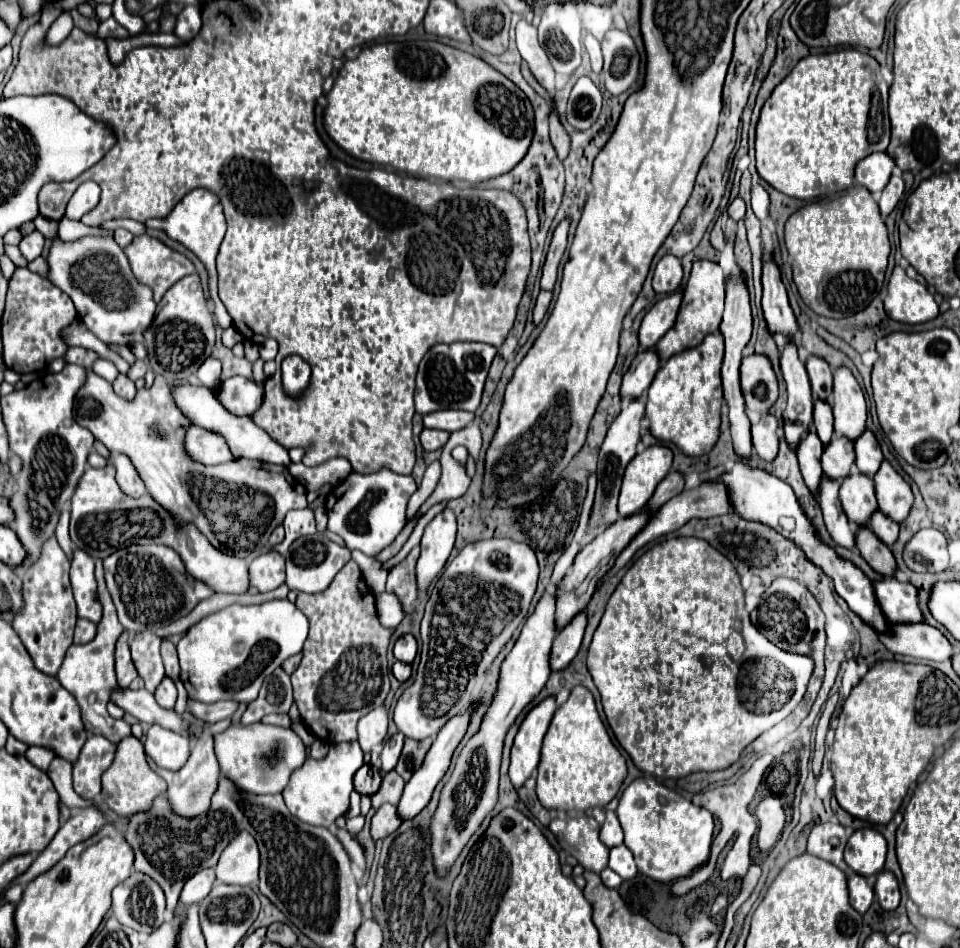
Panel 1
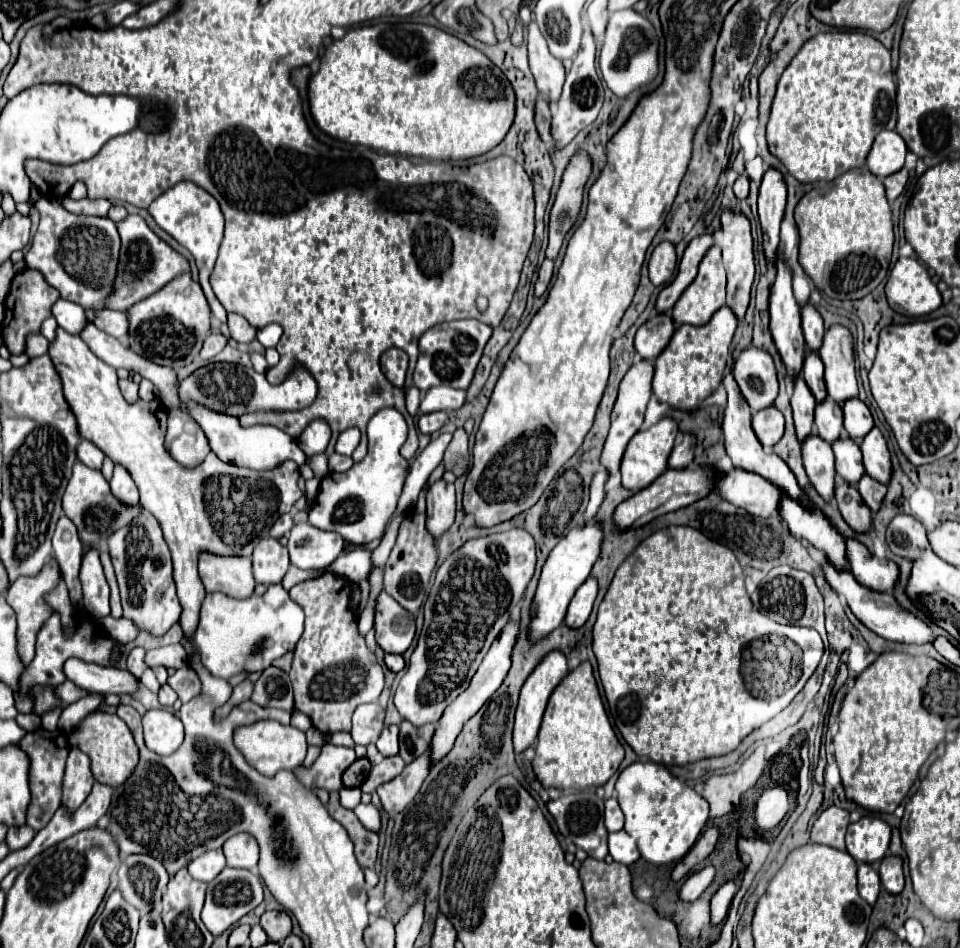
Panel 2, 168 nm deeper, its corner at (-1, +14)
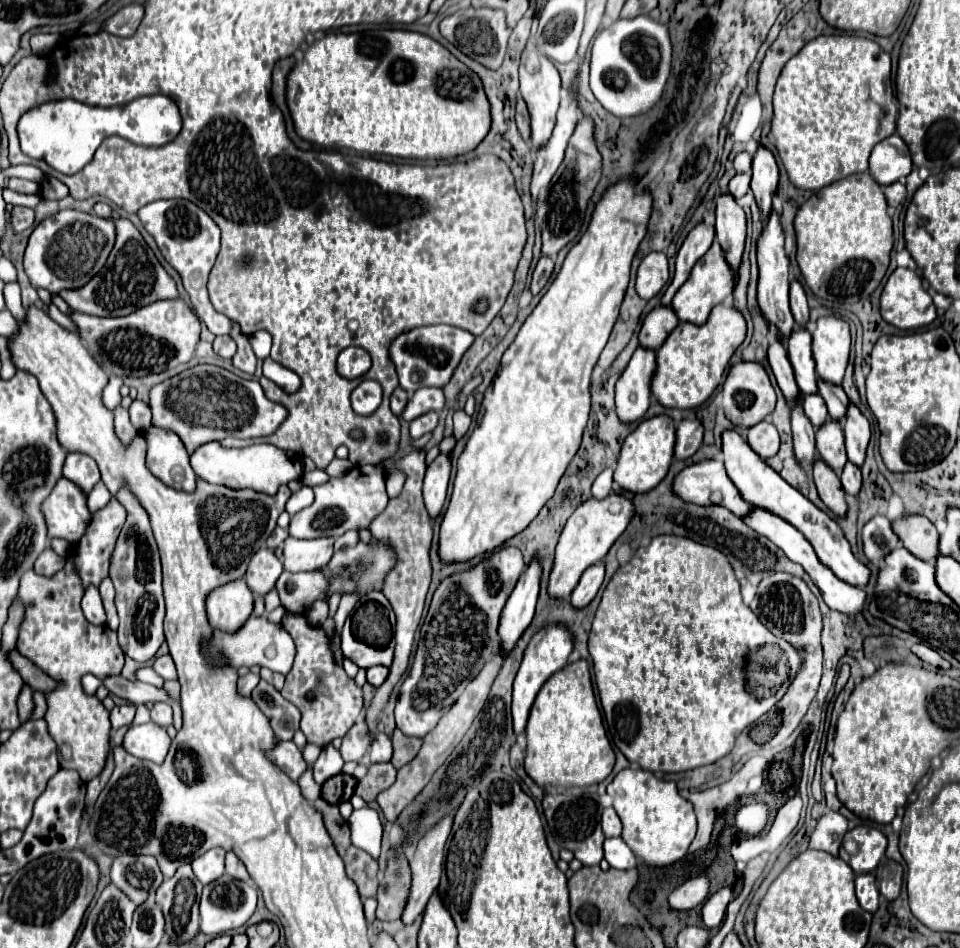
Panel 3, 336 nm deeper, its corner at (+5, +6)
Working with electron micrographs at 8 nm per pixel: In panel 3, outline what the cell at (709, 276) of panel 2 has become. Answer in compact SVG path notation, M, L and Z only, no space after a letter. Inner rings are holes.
M714 240L714 244L710 246L710 250L694 264L690 278L680 286L680 290L674 294L672 298L672 308L678 314L678 318L682 322L692 322L692 324L704 324L712 312L712 308L720 302L724 302L734 290L734 272L730 268L730 264L724 258L724 252L718 244L718 240Z

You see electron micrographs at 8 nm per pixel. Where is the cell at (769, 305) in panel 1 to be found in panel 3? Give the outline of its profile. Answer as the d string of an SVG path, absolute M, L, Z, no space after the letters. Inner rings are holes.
M758 146L752 158L750 188L756 196L758 206L766 216L768 216L768 210L772 210L772 194L776 192L776 186L778 186L778 166L776 166L774 154L768 148Z

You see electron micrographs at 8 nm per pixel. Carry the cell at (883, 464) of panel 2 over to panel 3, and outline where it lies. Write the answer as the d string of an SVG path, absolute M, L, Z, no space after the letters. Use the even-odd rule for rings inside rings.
M852 402L848 404L842 428L844 428L844 436L846 436L848 460L856 462L856 466L862 466L862 462L866 458L866 446L870 440L870 424Z

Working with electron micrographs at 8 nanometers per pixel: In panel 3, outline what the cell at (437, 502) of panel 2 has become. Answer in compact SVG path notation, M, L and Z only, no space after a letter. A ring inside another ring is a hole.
M438 454L434 462L428 464L424 478L424 502L432 518L436 518L444 506L448 480L450 480L450 454Z

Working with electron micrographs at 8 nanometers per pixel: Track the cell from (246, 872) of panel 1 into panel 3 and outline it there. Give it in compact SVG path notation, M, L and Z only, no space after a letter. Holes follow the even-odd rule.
M232 852L226 854L226 872L228 872L232 878L238 878L238 880L250 880L244 862L242 862L236 854L232 854Z

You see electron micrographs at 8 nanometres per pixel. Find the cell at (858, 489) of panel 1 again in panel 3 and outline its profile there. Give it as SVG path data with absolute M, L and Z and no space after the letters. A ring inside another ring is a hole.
M828 420L826 424L822 424L816 430L816 450L820 454L820 458L824 462L828 462L828 466L832 466L832 470L836 474L840 474L840 470L844 468L846 458L846 450L844 450L844 432L842 432L842 424L838 420Z

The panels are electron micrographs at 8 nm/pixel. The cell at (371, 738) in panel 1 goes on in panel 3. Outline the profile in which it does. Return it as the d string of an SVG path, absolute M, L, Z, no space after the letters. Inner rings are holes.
M360 720L342 738L340 754L342 754L344 762L360 762L360 758L364 756L364 752L368 750L368 746L370 746L370 742L368 742L368 728Z

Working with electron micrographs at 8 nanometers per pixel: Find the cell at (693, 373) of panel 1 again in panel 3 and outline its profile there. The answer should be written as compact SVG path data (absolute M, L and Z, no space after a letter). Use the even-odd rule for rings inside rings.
M718 304L702 326L680 322L656 352L658 368L652 380L652 394L666 408L696 408L704 404L720 384L732 354L744 338L746 320L730 304Z

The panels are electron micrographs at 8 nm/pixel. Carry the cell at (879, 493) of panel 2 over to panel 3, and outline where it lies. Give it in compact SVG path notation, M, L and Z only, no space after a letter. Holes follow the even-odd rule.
M848 460L846 466L844 466L844 470L842 470L842 474L840 474L840 482L842 482L842 488L844 488L848 494L856 496L856 494L860 492L860 486L862 486L860 468Z

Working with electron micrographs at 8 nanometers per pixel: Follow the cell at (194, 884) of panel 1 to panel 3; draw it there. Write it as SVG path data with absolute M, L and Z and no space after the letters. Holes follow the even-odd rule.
M212 848L206 854L192 860L192 868L194 868L196 878L202 884L210 884L210 882L218 880L224 874L224 856L226 856L224 848Z

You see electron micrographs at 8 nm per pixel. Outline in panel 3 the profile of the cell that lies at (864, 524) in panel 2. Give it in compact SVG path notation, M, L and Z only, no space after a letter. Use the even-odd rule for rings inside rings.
M816 458L816 462L812 464L812 474L814 474L814 484L818 488L820 500L836 516L844 516L846 514L846 496L844 496L844 490L840 486L836 472L826 462Z

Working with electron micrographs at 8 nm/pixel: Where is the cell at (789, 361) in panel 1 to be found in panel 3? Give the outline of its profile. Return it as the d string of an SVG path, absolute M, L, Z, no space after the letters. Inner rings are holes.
M772 210L768 216L766 226L762 228L758 242L756 242L756 256L758 256L758 270L760 270L760 278L758 278L758 304L760 310L764 314L764 318L774 324L778 328L778 334L788 336L794 328L794 318L790 312L790 304L788 304L788 256L784 252L784 230L780 224L780 216Z

